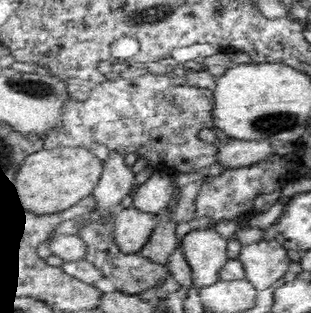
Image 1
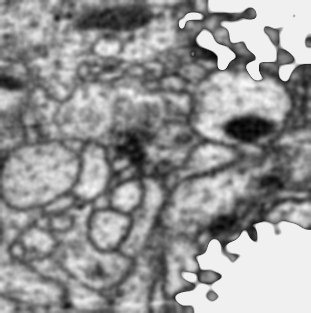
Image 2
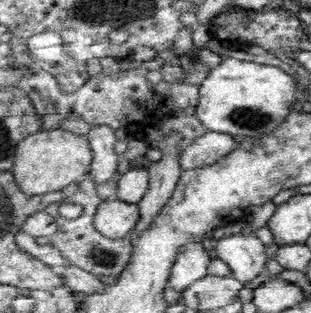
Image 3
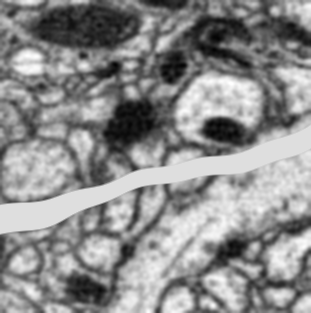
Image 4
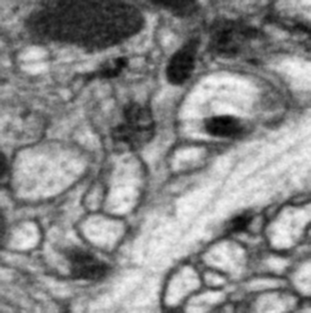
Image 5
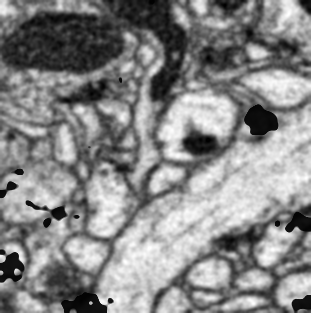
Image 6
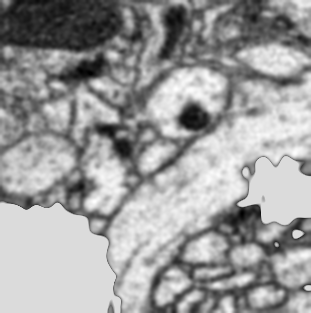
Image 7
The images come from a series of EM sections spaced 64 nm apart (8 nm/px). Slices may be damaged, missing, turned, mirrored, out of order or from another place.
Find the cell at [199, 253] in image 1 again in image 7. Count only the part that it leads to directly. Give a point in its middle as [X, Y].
[175, 282]

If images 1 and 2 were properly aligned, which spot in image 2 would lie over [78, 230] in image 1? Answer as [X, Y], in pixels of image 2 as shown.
[54, 227]

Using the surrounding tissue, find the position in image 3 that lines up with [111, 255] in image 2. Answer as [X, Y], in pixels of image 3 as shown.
[119, 244]

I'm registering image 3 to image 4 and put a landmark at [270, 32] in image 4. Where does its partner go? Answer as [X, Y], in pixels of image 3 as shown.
[287, 17]

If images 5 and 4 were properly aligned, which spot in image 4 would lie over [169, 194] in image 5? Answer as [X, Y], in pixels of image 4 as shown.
[165, 212]

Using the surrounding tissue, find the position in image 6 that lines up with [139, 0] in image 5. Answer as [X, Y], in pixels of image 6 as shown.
[120, 21]

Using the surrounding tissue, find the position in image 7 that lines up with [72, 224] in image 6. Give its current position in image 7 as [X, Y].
[72, 201]

